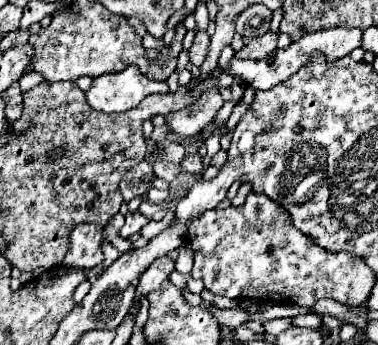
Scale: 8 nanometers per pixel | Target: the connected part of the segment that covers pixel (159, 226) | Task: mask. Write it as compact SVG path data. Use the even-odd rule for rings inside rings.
M167 211L167 215L165 215L163 221L149 221L149 223L141 229L141 235L143 235L145 239L153 239L153 237L159 235L161 231L165 231L167 225L171 225L171 211Z

